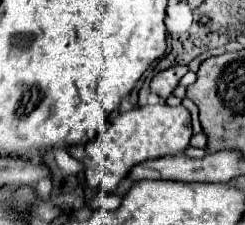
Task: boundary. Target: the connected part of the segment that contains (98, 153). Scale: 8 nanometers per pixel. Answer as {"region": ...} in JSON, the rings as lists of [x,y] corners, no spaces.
{"region":[[[157,104],[157,106],[139,106],[131,108],[127,112],[117,114],[111,120],[111,126],[97,134],[95,140],[79,146],[69,146],[67,152],[79,160],[85,168],[85,178],[87,184],[93,188],[103,188],[107,192],[113,192],[119,180],[135,166],[141,164],[143,160],[153,160],[159,156],[183,152],[189,146],[191,138],[191,116],[185,106],[167,106]]]}

